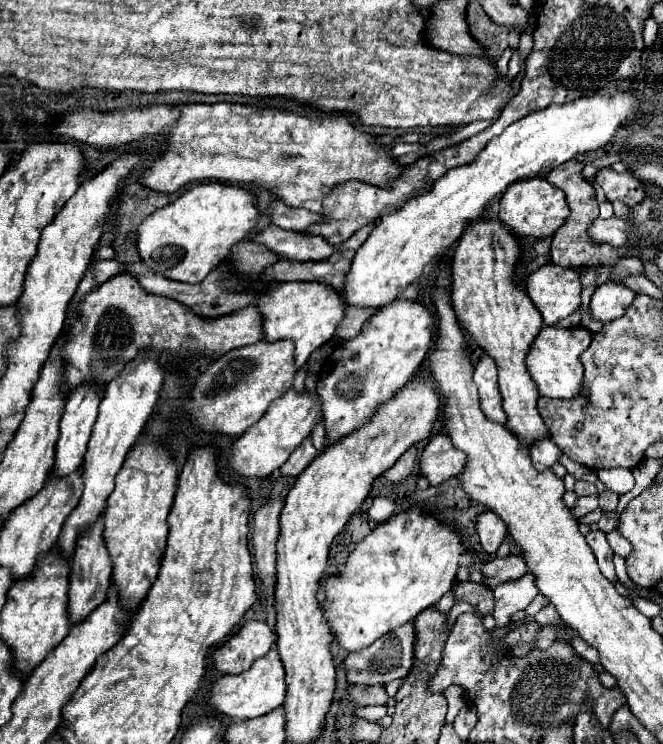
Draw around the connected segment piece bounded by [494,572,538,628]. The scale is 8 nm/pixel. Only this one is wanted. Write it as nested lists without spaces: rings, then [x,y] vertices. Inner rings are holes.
[[[530,572],[518,580],[510,580],[496,586],[494,588],[494,598],[496,598],[494,618],[496,618],[498,628],[506,626],[514,612],[528,608],[528,604],[534,600],[536,594],[538,594],[536,580]]]

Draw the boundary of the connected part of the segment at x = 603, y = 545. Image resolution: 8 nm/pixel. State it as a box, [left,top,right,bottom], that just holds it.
[586,530,616,582]

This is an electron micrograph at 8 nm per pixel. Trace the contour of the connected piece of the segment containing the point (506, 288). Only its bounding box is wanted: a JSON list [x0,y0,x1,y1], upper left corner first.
[452,220,548,448]

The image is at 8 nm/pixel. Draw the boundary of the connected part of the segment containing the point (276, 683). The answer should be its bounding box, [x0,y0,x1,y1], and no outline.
[210,650,286,720]

